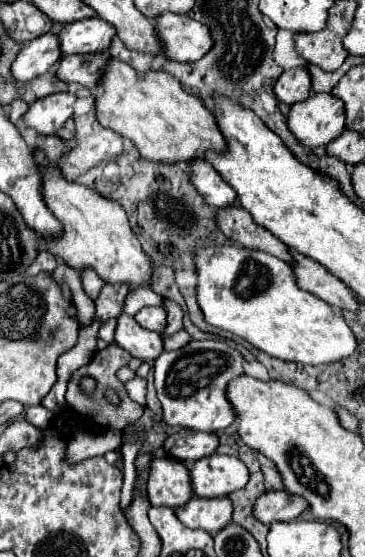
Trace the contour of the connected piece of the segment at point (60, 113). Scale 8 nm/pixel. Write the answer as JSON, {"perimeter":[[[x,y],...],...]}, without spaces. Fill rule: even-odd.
{"perimeter":[[[74,93],[48,95],[30,103],[28,111],[22,115],[22,121],[26,127],[36,129],[40,135],[54,135],[72,117],[74,101]]]}

